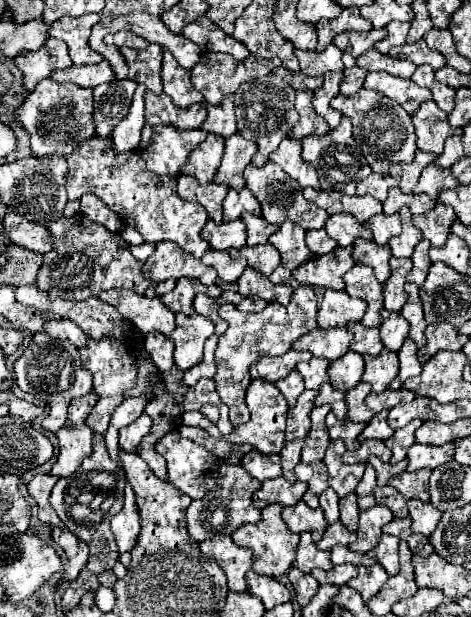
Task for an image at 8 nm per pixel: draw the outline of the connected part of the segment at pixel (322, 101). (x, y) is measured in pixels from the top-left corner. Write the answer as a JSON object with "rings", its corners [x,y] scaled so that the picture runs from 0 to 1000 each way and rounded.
{"rings":[[[696,117],[696,120],[688,123],[688,139],[684,139],[675,149],[667,149],[667,165],[662,165],[662,172],[667,172],[671,185],[684,188],[684,191],[696,198],[701,211],[713,211],[718,201],[722,201],[722,191],[726,191],[722,182],[709,182],[709,178],[701,175],[701,162],[722,149],[722,146],[718,146],[718,143],[722,143],[722,133],[726,133],[726,120],[722,120],[722,117]]]}

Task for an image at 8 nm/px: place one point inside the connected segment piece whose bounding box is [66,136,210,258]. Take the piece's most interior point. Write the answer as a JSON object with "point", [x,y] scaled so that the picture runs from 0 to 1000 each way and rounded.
{"point":[316,331]}

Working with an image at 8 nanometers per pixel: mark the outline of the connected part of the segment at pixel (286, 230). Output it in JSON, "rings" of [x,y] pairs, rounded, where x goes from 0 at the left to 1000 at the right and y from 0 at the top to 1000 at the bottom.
{"rings":[[[624,360],[599,363],[594,373],[573,382],[569,392],[577,399],[586,399],[586,405],[599,415],[594,431],[573,447],[573,457],[582,457],[582,460],[611,457],[628,434],[645,431],[654,421],[667,418],[662,408],[645,395],[645,370],[633,370],[633,363],[624,363]]]}

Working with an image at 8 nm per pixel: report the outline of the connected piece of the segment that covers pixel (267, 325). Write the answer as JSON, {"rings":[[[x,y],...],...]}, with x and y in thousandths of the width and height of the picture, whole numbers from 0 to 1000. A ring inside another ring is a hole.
{"rings":[[[637,464],[624,470],[620,486],[611,496],[599,496],[590,489],[573,489],[561,506],[548,509],[514,509],[493,493],[467,496],[467,512],[484,522],[484,538],[467,545],[463,564],[459,564],[459,593],[463,603],[454,609],[459,632],[467,639],[467,648],[488,665],[488,684],[497,690],[510,690],[527,684],[531,668],[518,652],[518,635],[527,632],[535,613],[527,606],[527,596],[552,583],[556,577],[599,577],[616,567],[616,561],[641,548],[645,541],[675,532],[671,509],[675,509],[675,489],[667,480],[667,470],[658,464]]]}

